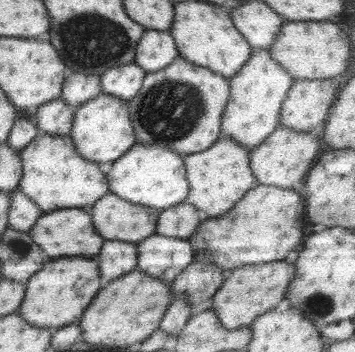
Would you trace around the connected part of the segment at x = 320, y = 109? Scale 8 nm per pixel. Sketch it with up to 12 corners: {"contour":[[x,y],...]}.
{"contour":[[339,79],[295,80],[279,125],[324,125]]}

